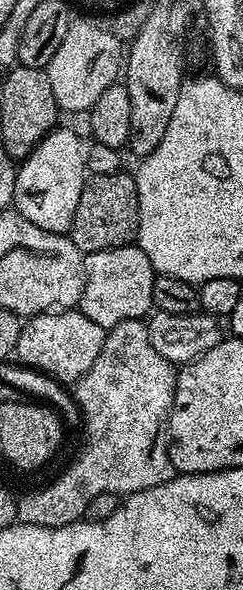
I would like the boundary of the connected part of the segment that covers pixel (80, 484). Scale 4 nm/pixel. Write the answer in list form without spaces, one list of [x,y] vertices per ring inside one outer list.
[[[144,320],[121,321],[121,325],[110,328],[101,345],[101,353],[97,353],[97,361],[89,365],[89,369],[73,387],[74,399],[82,412],[82,426],[87,429],[83,448],[72,461],[71,468],[64,475],[57,476],[48,487],[32,495],[18,496],[18,522],[42,527],[78,523],[83,519],[85,505],[89,505],[89,501],[93,501],[93,497],[98,497],[100,493],[126,497],[168,483],[173,477],[173,468],[167,452],[167,422],[175,396],[176,374],[176,364],[161,357],[161,353],[153,349],[153,341],[149,339],[149,329]]]

